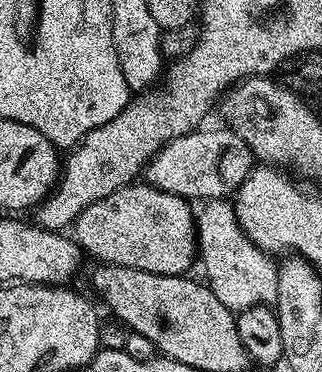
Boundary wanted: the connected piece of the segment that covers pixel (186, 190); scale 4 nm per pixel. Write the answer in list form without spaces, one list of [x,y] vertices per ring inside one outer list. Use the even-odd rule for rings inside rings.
[[[220,125],[214,131],[198,129],[189,135],[172,139],[162,151],[145,166],[144,182],[167,193],[181,195],[187,200],[208,201],[229,199],[243,185],[243,181],[253,172],[255,156],[253,151],[228,126]]]

